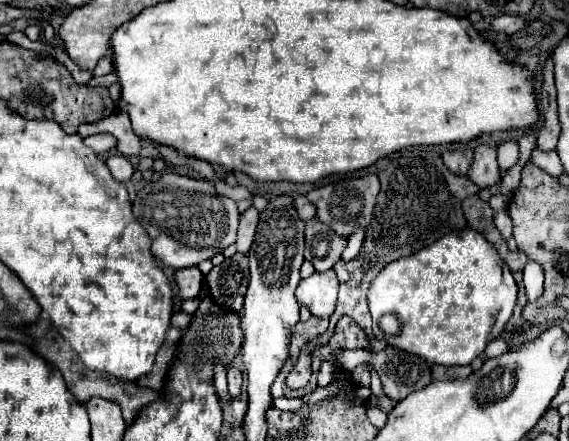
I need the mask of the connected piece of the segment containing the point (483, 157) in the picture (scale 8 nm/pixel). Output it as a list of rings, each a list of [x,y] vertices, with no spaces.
[[[482,144],[474,150],[474,162],[468,170],[468,178],[482,190],[498,184],[500,170],[496,162],[496,148]]]

